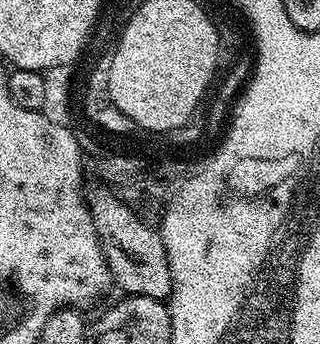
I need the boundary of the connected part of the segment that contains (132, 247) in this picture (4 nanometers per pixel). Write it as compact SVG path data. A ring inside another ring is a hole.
M100 186L100 189L97 190L96 193L89 195L87 197L88 209L90 210L90 214L92 215L92 221L94 222L94 226L96 227L96 233L98 234L98 238L100 239L100 245L102 246L102 250L104 251L105 258L108 259L108 269L110 270L110 274L112 275L112 283L118 289L121 288L121 293L130 295L130 296L145 296L146 298L154 298L155 300L163 300L167 301L168 295L172 293L172 279L170 278L170 266L168 265L168 259L166 258L166 246L164 245L164 240L160 236L159 231L155 227L152 228L147 224L145 217L133 210L126 202L122 202L119 198L116 197L115 192L112 191L111 188L107 186Z

